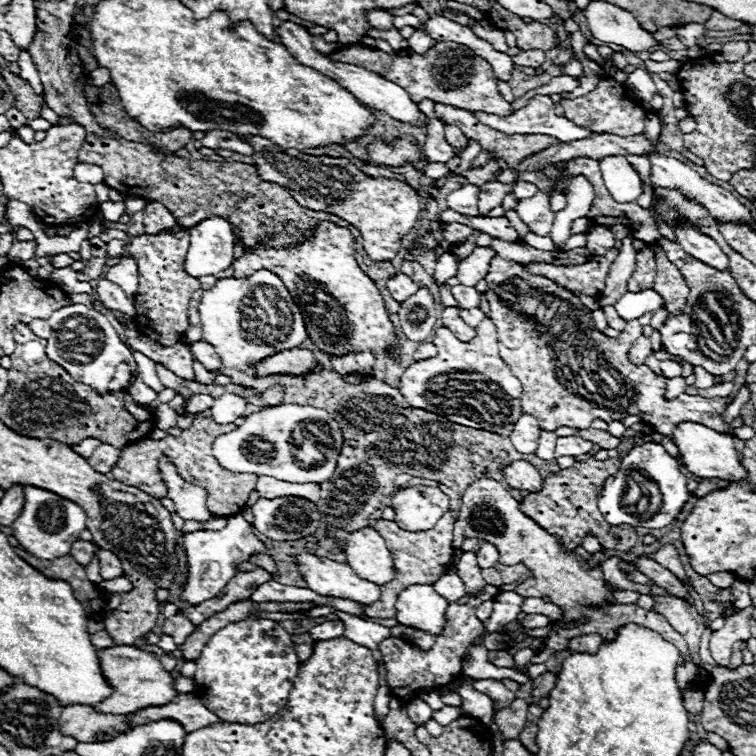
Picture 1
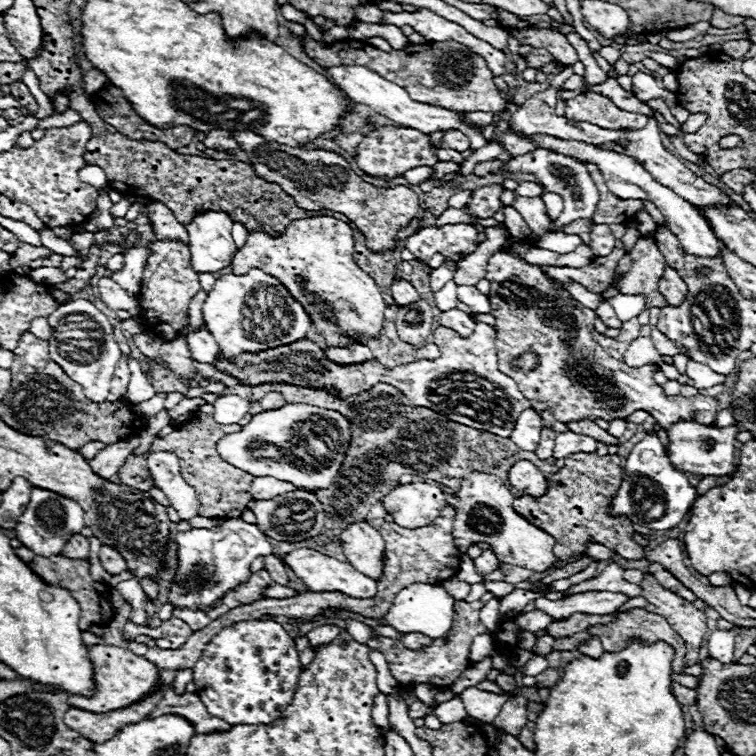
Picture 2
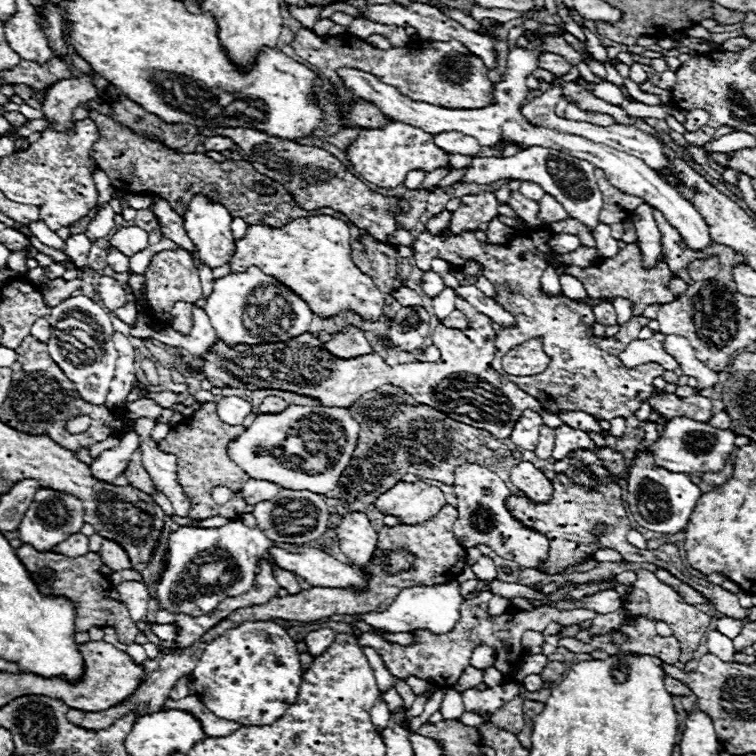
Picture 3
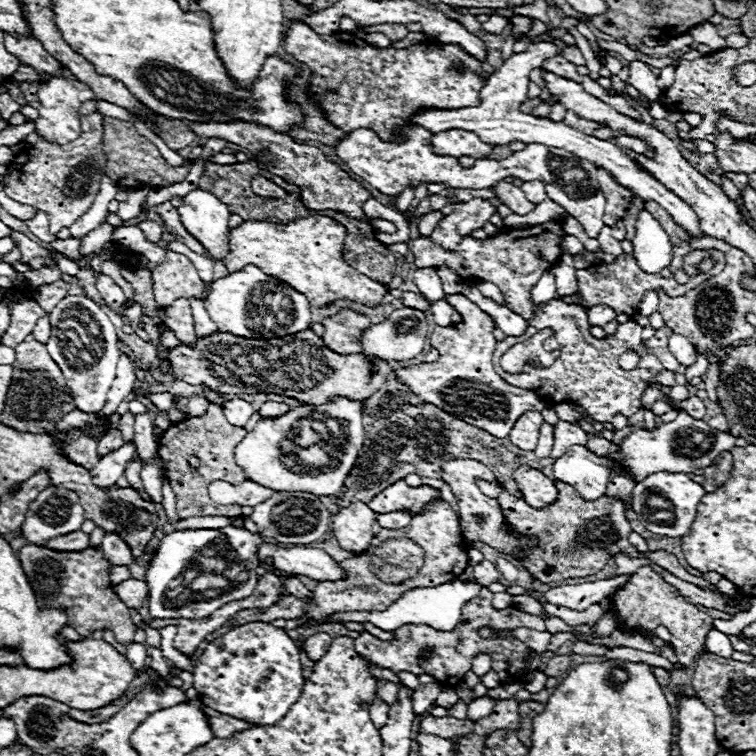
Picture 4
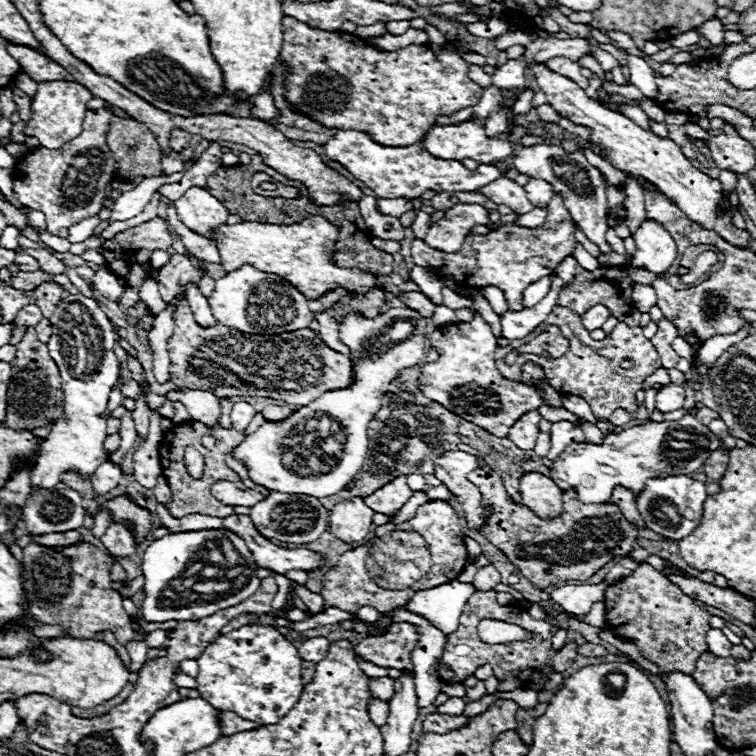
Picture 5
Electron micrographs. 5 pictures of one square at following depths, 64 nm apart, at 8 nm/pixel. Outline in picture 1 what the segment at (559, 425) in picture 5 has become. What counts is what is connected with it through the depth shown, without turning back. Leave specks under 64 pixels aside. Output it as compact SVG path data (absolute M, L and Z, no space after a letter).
M560 436L556 440L554 458L560 458L560 456L580 456L580 454L590 452L592 446L594 446L594 442L584 440L580 436Z

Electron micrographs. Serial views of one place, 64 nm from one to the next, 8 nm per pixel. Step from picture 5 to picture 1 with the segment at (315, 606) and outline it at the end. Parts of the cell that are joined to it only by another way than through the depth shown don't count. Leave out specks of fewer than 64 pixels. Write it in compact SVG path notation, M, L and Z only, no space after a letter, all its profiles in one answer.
M256 554L256 556L252 556L252 558L250 558L250 562L258 564L258 566L260 566L260 568L264 568L266 572L270 572L272 576L276 576L276 574L278 574L276 562L274 562L270 556L266 556L266 554Z

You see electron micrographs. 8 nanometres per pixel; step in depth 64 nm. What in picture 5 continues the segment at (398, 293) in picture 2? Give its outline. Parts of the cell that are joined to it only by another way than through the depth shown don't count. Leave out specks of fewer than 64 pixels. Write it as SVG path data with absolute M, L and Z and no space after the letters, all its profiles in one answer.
M404 292L398 298L400 298L400 302L404 302L406 308L412 308L412 310L420 312L424 318L432 318L434 316L436 304L430 298L426 298L422 292Z

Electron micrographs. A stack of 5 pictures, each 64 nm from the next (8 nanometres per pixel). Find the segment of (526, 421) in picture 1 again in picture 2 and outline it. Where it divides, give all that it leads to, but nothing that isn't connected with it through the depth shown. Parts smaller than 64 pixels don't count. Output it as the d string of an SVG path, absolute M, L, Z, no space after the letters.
M528 408L516 420L516 426L512 430L510 440L518 448L528 450L528 452L534 452L536 446L538 446L538 440L540 440L540 430L542 430L542 418L534 410Z

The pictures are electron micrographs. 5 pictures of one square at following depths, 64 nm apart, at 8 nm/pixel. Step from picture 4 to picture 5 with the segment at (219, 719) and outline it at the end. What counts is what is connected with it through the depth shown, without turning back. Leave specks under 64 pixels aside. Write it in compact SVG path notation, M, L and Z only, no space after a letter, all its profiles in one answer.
M224 712L224 714L222 714L222 722L224 722L224 724L222 724L222 734L224 734L224 736L260 728L260 724L252 724L252 720L244 720L244 718L236 716L234 712Z

